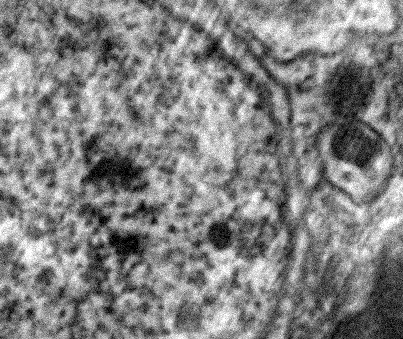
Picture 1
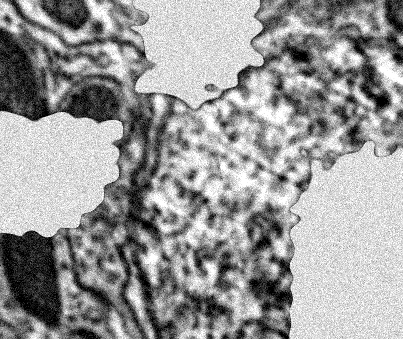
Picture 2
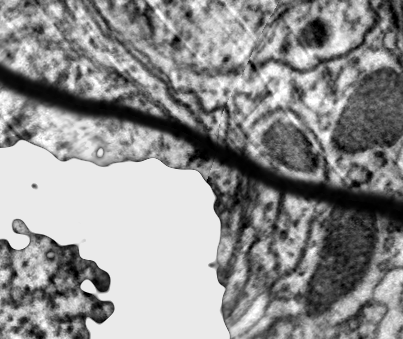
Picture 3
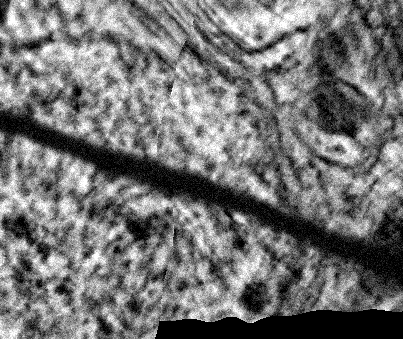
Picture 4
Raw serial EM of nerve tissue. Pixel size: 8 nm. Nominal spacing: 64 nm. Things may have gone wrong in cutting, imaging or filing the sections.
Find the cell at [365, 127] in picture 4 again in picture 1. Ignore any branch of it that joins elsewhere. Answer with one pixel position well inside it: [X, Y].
[357, 160]

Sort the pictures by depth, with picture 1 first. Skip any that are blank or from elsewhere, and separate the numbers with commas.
1, 4, 3, 2

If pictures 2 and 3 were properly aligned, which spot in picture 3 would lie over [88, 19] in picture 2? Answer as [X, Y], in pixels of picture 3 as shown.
[293, 41]

